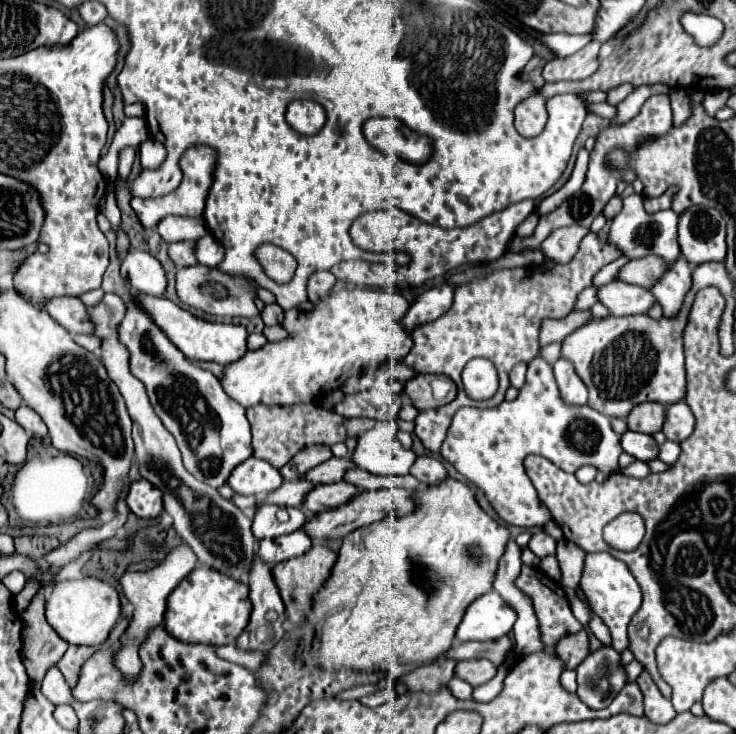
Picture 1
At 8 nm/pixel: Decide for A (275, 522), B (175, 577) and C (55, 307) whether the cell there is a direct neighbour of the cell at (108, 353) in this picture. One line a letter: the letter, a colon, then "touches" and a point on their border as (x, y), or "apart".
A: touches (251, 529)
B: touches (191, 550)
C: touches (91, 320)

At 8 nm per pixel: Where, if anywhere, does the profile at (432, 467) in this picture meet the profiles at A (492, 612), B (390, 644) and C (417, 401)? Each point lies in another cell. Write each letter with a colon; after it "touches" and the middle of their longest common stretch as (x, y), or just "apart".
A: apart
B: touches (434, 483)
C: apart

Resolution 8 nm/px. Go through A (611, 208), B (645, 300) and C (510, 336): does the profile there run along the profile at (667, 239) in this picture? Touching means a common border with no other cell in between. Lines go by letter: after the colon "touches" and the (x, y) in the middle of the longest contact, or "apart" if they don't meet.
A: touches (620, 211)
B: apart
C: touches (615, 247)

